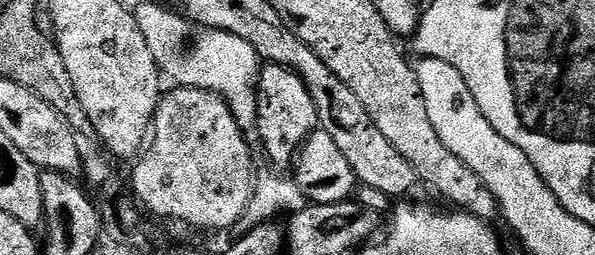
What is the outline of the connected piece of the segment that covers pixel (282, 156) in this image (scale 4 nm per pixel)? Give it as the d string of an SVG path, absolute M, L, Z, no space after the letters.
M276 63L263 66L257 91L258 125L267 155L276 168L289 168L309 133L319 126L316 105L297 72Z

